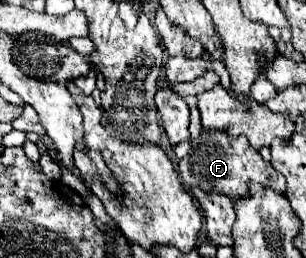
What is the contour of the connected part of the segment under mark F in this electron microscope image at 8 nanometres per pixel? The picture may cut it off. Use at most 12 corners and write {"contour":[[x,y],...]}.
{"contour":[[202,130],[178,162],[186,188],[248,196],[286,180],[246,136]]}

